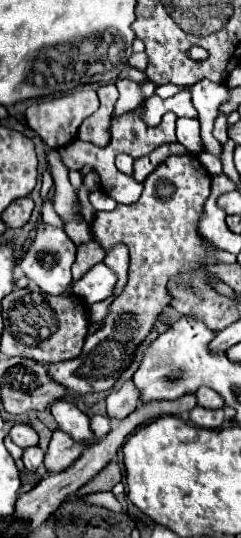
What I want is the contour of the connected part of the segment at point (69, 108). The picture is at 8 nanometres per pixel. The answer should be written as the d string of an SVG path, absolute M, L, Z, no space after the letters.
M79 90L79 92L67 92L59 98L49 101L34 102L27 108L27 124L43 138L43 142L49 148L63 148L69 142L75 140L79 124L89 118L99 108L99 100L95 90Z

